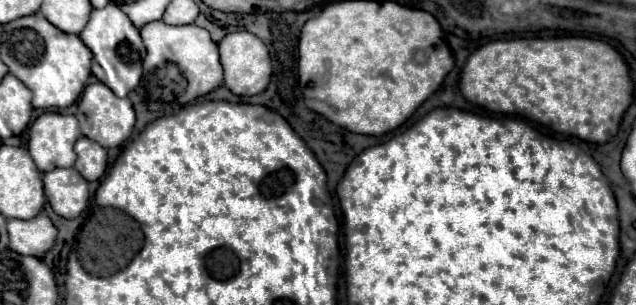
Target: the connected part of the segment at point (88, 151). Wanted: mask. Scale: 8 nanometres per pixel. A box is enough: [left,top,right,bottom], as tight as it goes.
[74,136,108,182]

